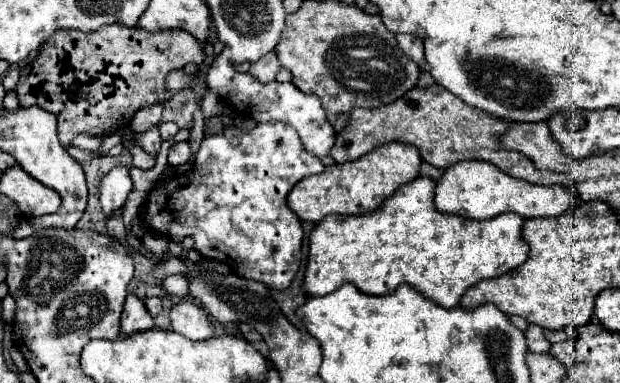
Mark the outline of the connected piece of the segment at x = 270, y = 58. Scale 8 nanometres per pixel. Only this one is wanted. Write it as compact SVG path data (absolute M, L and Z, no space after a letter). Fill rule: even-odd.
M275 50L269 52L267 56L263 56L259 62L251 64L251 68L249 68L249 72L255 74L261 82L271 82L271 80L275 80L275 76L277 76L279 70L281 70L281 62L279 62Z

